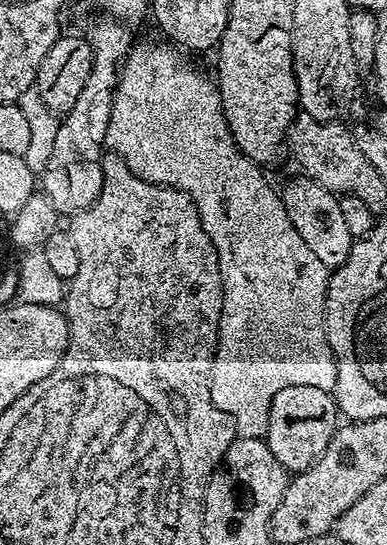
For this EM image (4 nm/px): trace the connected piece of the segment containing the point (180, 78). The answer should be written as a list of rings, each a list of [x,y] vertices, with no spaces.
[[[136,45],[127,55],[119,71],[119,83],[115,85],[115,99],[113,100],[113,112],[109,116],[106,145],[123,158],[125,164],[137,177],[144,178],[147,182],[156,182],[158,186],[171,186],[172,189],[187,194],[191,198],[191,203],[197,208],[201,228],[205,228],[205,232],[217,252],[219,271],[223,277],[223,315],[219,321],[219,346],[215,349],[215,363],[211,369],[211,399],[216,408],[226,414],[228,419],[234,423],[240,435],[249,438],[263,438],[267,428],[267,409],[273,396],[277,392],[281,392],[283,388],[308,386],[309,388],[321,388],[328,392],[334,391],[337,368],[335,367],[335,357],[327,343],[327,333],[323,327],[323,301],[327,299],[329,267],[321,264],[321,260],[317,260],[317,256],[313,256],[313,252],[309,252],[309,246],[305,244],[305,240],[301,240],[301,236],[297,236],[297,230],[293,228],[293,224],[285,212],[285,204],[280,191],[274,190],[263,179],[264,171],[235,147],[231,133],[227,130],[227,122],[223,118],[216,87],[212,83],[210,86],[185,59],[178,58],[174,54],[176,51],[170,45],[162,45]]]

